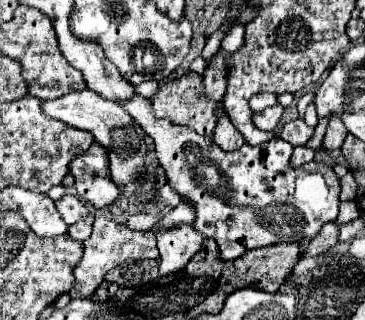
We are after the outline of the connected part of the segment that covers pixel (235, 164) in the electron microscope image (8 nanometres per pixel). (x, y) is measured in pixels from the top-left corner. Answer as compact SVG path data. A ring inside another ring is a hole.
M138 93L136 97L132 97L132 101L120 101L120 105L144 129L144 133L148 133L154 139L158 163L164 167L170 185L184 199L190 199L196 207L194 229L218 243L222 261L238 259L244 251L274 245L274 243L310 241L314 235L318 235L324 223L330 223L338 217L340 179L336 177L334 169L322 163L308 163L308 165L302 165L300 169L292 169L290 157L294 147L284 139L274 137L272 141L266 141L256 147L244 143L240 149L226 153L212 139L198 135L194 129L186 125L176 125L168 119L154 117L150 99Z

